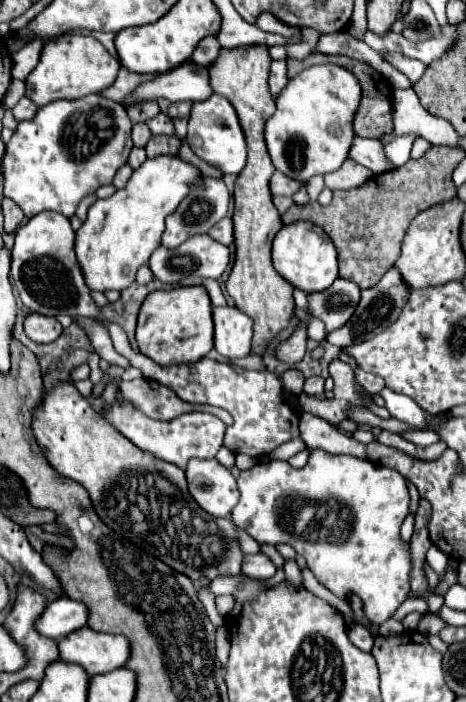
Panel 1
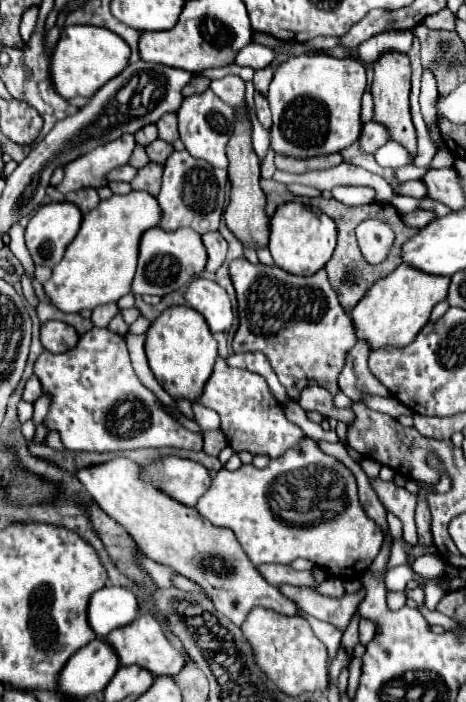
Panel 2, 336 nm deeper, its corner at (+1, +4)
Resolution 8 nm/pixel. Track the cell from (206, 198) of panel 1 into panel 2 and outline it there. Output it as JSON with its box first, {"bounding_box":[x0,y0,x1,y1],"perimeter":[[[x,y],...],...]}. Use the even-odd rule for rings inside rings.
{"bounding_box":[157,149,227,235],"perimeter":[[[187,149],[185,151],[173,151],[169,159],[165,161],[163,171],[163,185],[161,193],[157,195],[157,201],[163,209],[163,219],[159,223],[165,231],[175,231],[179,227],[189,227],[197,231],[199,235],[217,231],[221,213],[225,209],[225,187],[227,187],[227,173],[221,169],[215,169],[203,159],[195,159]]]}

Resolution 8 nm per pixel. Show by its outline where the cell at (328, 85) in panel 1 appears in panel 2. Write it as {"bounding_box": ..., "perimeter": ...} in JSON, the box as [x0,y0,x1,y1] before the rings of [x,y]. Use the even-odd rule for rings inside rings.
{"bounding_box":[267,55,365,159],"perimeter":[[[299,55],[281,63],[267,91],[273,111],[273,125],[269,129],[271,149],[277,155],[309,159],[351,147],[361,135],[359,111],[365,83],[365,67],[355,59]]]}

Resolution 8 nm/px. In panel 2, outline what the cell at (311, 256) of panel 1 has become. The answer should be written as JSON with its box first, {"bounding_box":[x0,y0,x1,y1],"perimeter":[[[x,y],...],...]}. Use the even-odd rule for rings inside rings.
{"bounding_box":[269,201,337,275],"perimeter":[[[299,201],[285,203],[271,217],[271,235],[269,235],[269,251],[275,259],[275,265],[293,273],[293,275],[313,275],[323,269],[335,251],[337,231],[333,219],[329,219],[323,211],[307,207]]]}

